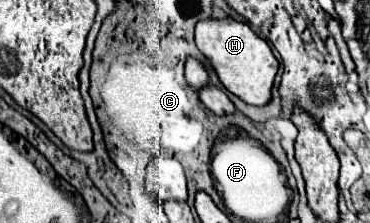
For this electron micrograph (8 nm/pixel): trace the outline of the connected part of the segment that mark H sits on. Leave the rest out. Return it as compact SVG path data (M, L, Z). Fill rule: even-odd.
M231 17L199 21L195 29L195 41L199 51L213 65L219 81L227 87L227 91L251 105L265 105L271 99L271 87L279 63L271 53L267 41L259 37L247 23L235 21Z

